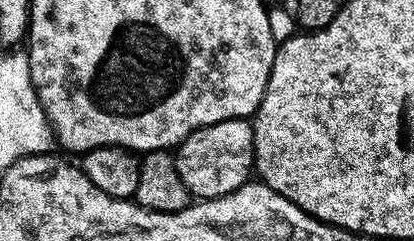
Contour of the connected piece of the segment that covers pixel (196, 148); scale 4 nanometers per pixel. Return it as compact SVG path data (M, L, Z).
M227 119L226 121L218 121L209 127L199 127L179 143L174 158L176 168L186 185L189 196L195 197L197 200L222 197L249 182L250 176L253 174L252 124L248 119Z

